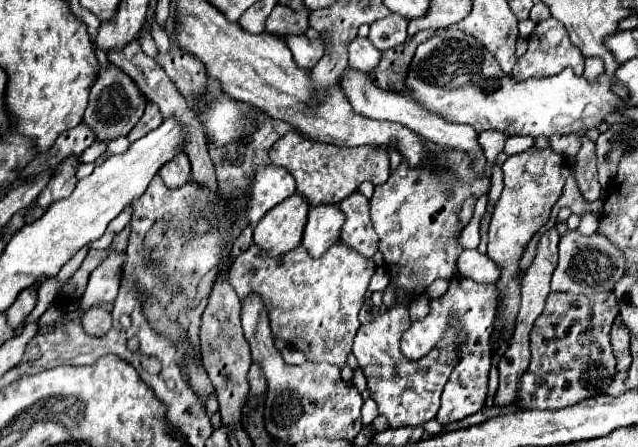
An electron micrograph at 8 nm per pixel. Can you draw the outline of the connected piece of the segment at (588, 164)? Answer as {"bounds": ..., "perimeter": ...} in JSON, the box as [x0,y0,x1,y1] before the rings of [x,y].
{"bounds":[574,136,600,202],"perimeter":[[[582,136],[582,148],[576,156],[574,178],[578,182],[582,196],[588,202],[594,202],[600,198],[600,184],[598,184],[598,174],[596,174],[596,146],[586,136]]]}

